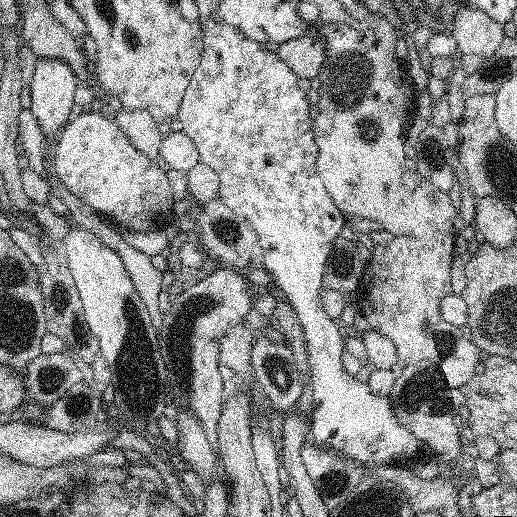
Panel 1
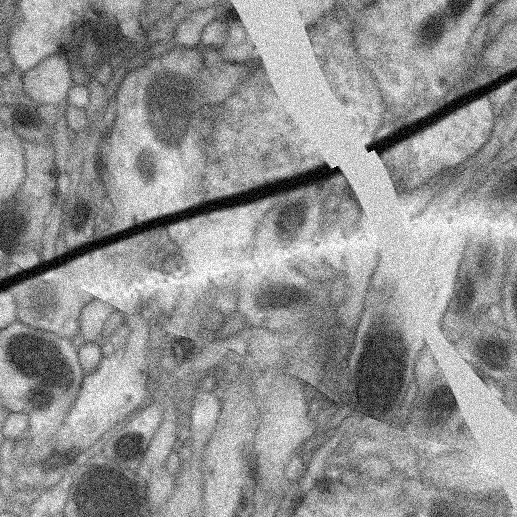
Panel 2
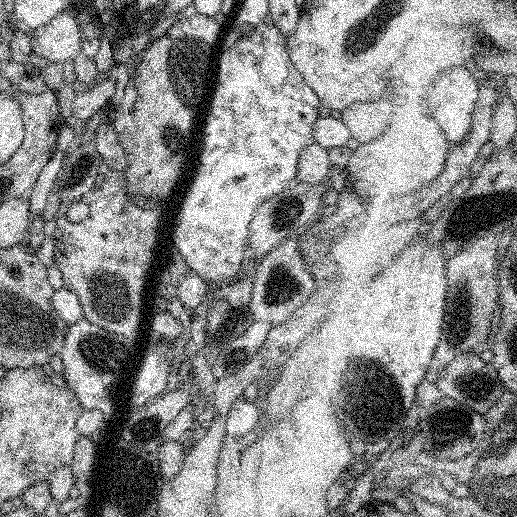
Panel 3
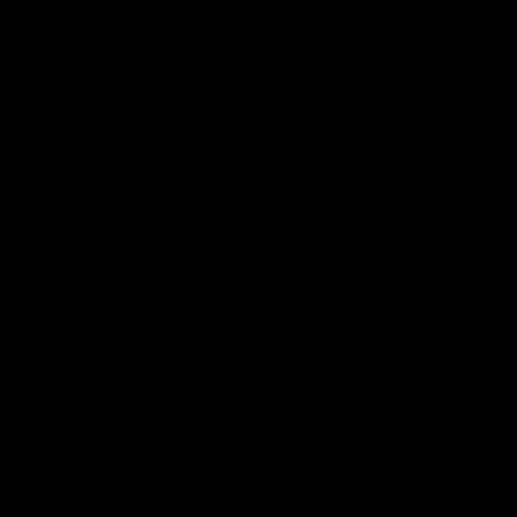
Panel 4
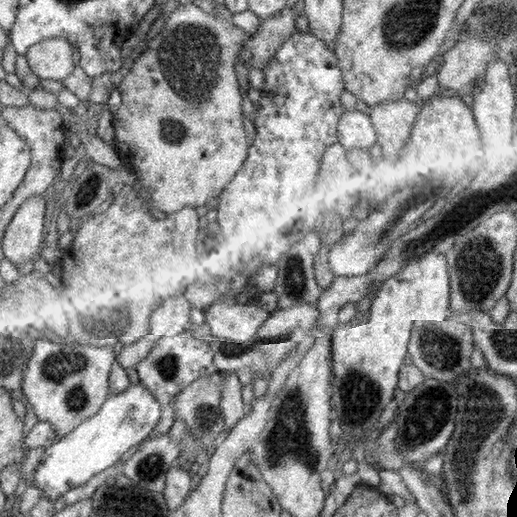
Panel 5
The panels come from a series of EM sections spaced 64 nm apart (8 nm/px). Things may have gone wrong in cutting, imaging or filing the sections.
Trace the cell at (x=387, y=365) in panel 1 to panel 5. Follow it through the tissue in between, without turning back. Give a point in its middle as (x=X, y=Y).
(x=172, y=318)

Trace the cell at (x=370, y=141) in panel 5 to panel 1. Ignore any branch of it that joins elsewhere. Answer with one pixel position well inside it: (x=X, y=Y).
(x=181, y=154)

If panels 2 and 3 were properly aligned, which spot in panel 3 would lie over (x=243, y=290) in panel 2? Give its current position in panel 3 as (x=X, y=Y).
(x=259, y=283)

